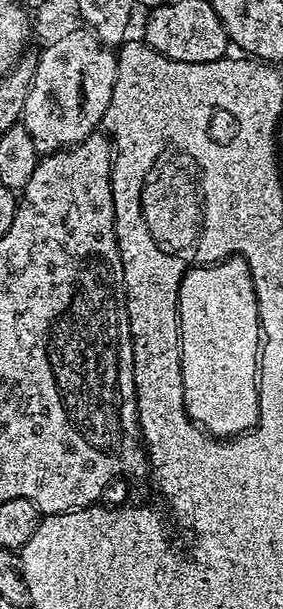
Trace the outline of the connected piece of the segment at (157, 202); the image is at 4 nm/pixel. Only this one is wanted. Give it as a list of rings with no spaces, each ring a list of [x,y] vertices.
[[[164,165],[146,178],[146,185],[142,189],[142,214],[156,244],[167,251],[179,251],[178,249],[186,249],[189,245],[191,248],[198,239],[198,231],[202,224],[200,185],[184,170]]]

